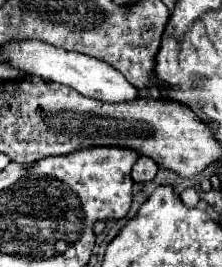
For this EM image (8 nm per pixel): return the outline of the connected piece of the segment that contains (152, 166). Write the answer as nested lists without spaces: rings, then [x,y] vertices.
[[[139,157],[137,163],[133,165],[131,177],[133,181],[153,181],[155,173],[157,173],[157,163],[149,157]]]

